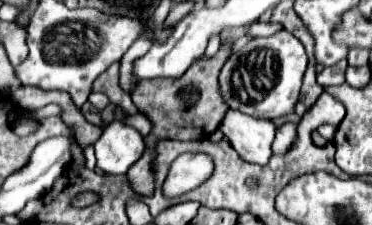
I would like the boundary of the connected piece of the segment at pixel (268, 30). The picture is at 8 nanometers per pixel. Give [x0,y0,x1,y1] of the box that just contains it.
[249,22,283,36]

